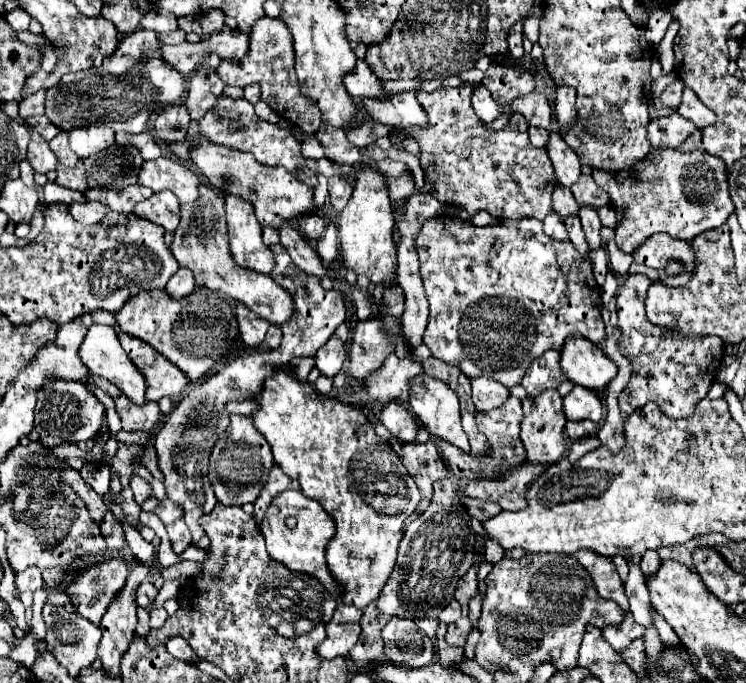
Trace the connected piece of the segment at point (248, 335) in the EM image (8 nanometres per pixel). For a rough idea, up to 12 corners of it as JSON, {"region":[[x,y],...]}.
{"region":[[236,307],[240,335],[246,347],[262,345],[270,323]]}

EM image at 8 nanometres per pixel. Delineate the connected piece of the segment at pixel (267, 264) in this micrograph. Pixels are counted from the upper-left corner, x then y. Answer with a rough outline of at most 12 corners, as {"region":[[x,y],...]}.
{"region":[[226,195],[228,243],[234,261],[270,273],[274,255],[262,243],[252,205]]}

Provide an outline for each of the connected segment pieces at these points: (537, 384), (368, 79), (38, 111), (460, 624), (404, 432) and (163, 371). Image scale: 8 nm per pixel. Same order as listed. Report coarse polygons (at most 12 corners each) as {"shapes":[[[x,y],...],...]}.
{"shapes":[[[558,351],[531,363],[522,383],[528,395],[566,381]],[[366,61],[344,77],[356,99],[386,99],[382,83]],[[46,91],[30,95],[18,105],[18,115],[44,115]],[[468,617],[448,625],[446,643],[464,645],[472,623]],[[388,403],[380,421],[394,437],[414,441],[416,419],[400,403]],[[118,335],[148,383],[146,399],[176,397],[188,377],[148,343]]]}

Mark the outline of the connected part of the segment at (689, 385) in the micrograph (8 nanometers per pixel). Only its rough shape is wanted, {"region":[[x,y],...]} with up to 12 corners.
{"region":[[652,281],[616,297],[620,351],[634,371],[618,397],[630,415],[654,401],[692,415],[724,359],[724,341],[648,322]]}

